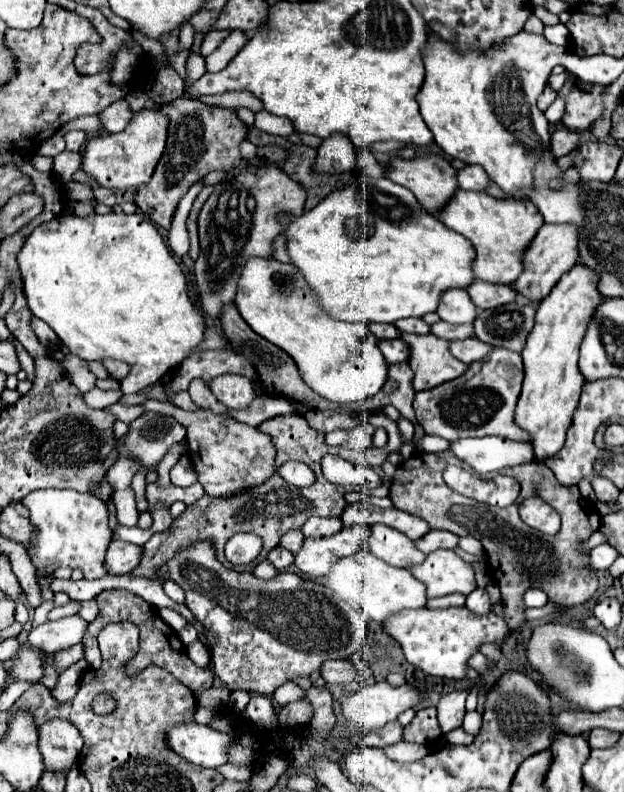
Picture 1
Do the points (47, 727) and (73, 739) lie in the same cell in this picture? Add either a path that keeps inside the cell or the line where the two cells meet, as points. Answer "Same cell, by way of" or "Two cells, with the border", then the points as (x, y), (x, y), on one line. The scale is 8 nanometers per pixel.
Same cell, by way of (60, 729)

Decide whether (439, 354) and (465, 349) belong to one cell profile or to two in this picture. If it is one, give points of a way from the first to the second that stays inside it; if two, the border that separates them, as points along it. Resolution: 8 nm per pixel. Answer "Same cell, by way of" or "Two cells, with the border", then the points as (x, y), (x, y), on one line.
Two cells, with the border (450, 341), (450, 352), (456, 358), (458, 358), (458, 360), (461, 360), (462, 362), (464, 362), (464, 364), (469, 365)

